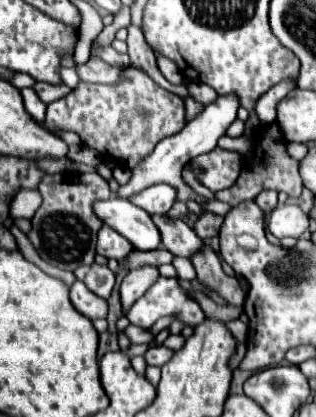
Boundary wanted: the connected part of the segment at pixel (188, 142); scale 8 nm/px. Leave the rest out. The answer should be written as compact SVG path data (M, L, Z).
M218 96L212 104L208 104L204 108L202 114L198 114L194 120L190 120L178 134L174 136L168 136L164 138L150 156L146 156L138 168L132 170L132 178L126 186L120 186L118 190L118 196L120 198L130 198L132 194L152 186L152 184L160 184L160 182L166 182L166 184L172 184L176 190L178 190L178 198L182 202L188 202L189 200L195 200L200 206L206 201L204 197L199 196L182 180L182 168L196 156L200 154L206 154L210 152L212 148L216 148L218 144L218 138L222 134L226 134L226 128L236 120L236 112L240 108L240 102L236 100L236 96Z

